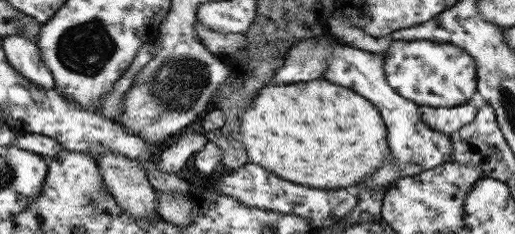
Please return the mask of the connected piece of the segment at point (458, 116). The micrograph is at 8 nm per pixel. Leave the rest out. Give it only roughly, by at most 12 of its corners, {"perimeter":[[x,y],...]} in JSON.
{"perimeter":[[479,100],[442,108],[419,106],[420,120],[450,136],[470,124]]}

